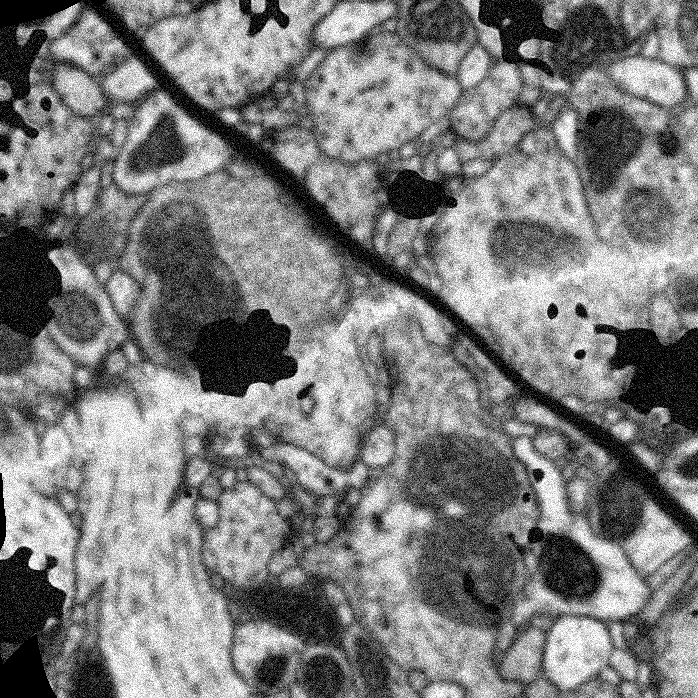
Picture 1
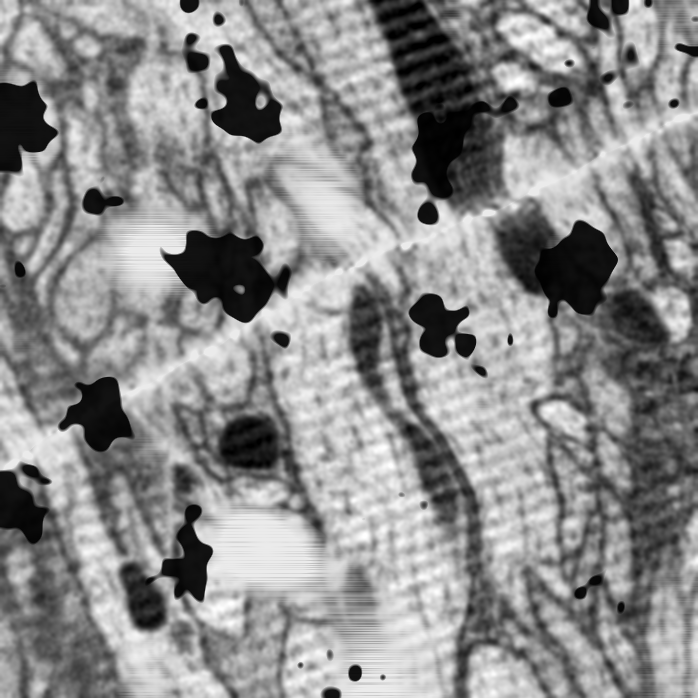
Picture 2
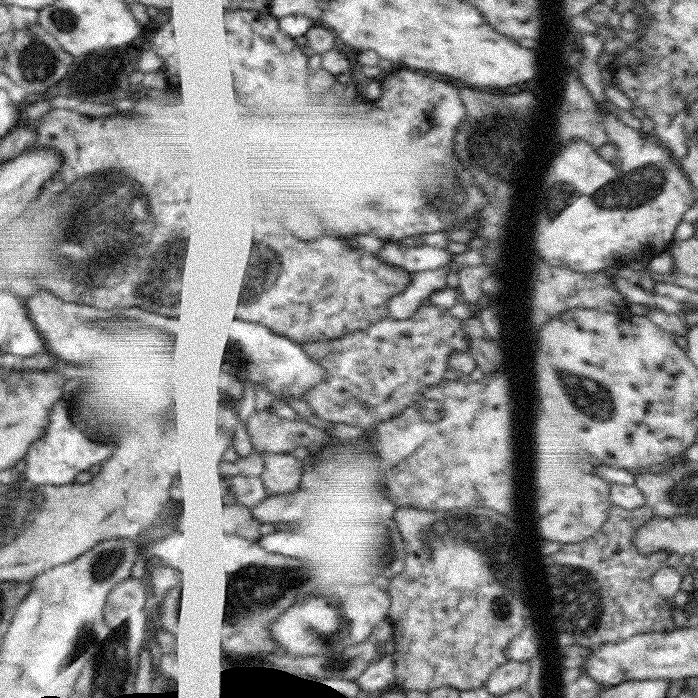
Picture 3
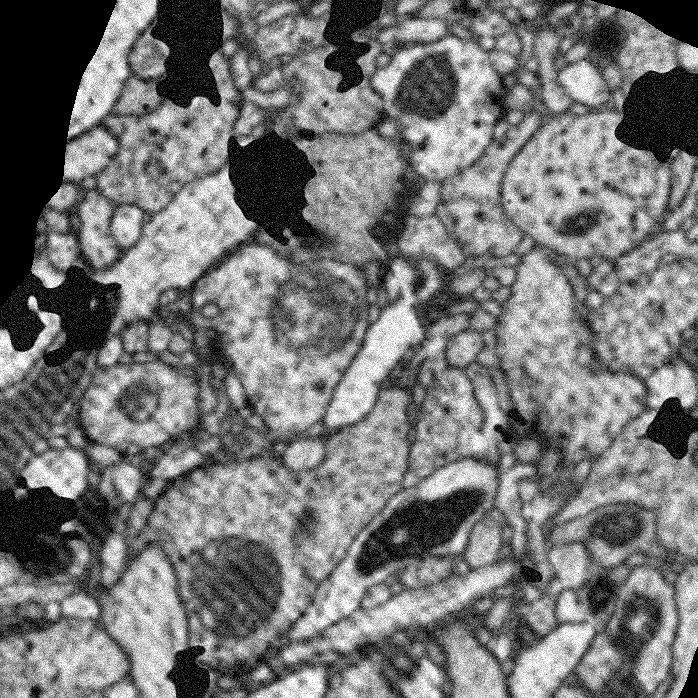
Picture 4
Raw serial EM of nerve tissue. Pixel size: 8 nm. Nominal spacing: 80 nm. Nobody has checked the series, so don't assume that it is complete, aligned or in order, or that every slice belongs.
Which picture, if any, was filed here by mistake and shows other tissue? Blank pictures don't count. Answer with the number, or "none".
2

